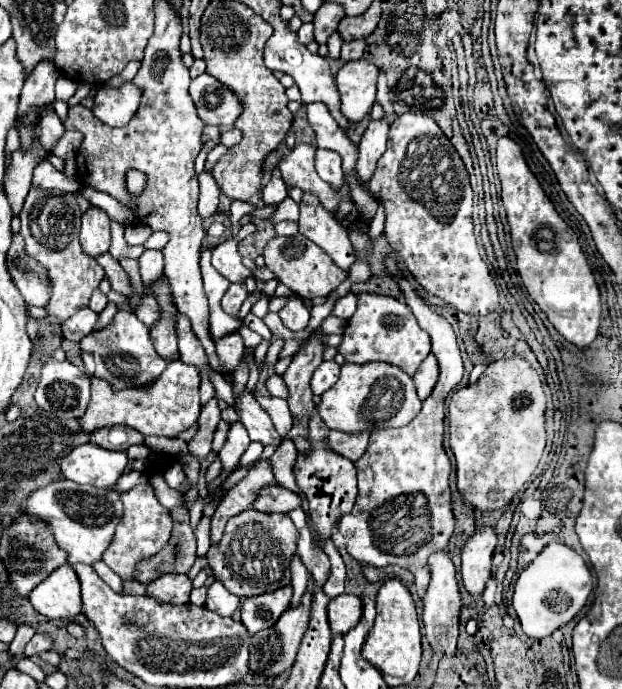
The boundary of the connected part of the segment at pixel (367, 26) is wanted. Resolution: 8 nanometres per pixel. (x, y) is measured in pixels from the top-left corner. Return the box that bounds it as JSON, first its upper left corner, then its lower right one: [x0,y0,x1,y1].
[338,1,382,43]

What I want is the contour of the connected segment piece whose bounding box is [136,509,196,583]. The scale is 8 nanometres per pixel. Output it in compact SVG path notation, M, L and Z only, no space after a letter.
M176 509L170 515L174 517L172 537L164 551L136 563L138 583L152 583L166 573L188 573L196 561L196 537L190 527L190 521L176 521Z

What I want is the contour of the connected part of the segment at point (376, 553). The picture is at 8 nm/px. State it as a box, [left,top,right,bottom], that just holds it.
[338,255,462,599]

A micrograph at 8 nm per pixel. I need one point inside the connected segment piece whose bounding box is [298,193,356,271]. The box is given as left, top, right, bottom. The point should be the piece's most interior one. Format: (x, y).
(317, 224)

